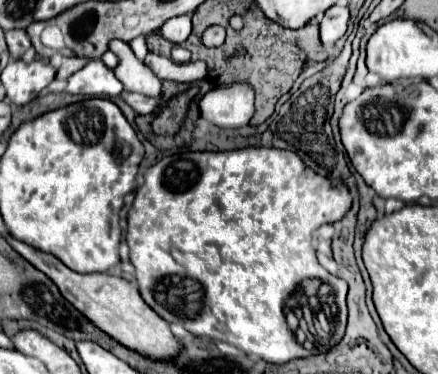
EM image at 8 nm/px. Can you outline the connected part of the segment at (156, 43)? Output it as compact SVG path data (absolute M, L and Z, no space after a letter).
M150 32L148 38L146 38L146 46L148 46L148 52L154 52L154 54L166 54L168 56L168 50L172 48L172 44L168 44L160 34L156 32Z

